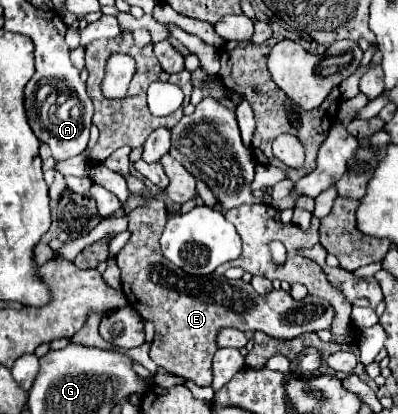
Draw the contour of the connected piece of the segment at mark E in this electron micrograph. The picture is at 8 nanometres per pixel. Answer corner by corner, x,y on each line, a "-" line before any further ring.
152,199
150,203
130,211
128,229
132,233
130,241
118,253
116,261
122,271
122,291
126,289
128,303
138,311
142,319
148,319
156,325
156,335
150,347
150,359
164,371
172,375
180,375
184,379
194,381
196,385
210,385
212,383
212,360
218,345
216,333
220,327
236,327
240,331
264,331
276,339
294,339
308,331
328,329
334,321
334,307
318,297
304,297
302,301
292,299
286,291
272,291
268,295
258,295
250,283
230,281
224,275
208,275
208,277
194,277
184,273
180,267
170,263
158,245
158,239
166,225
166,207
160,199

